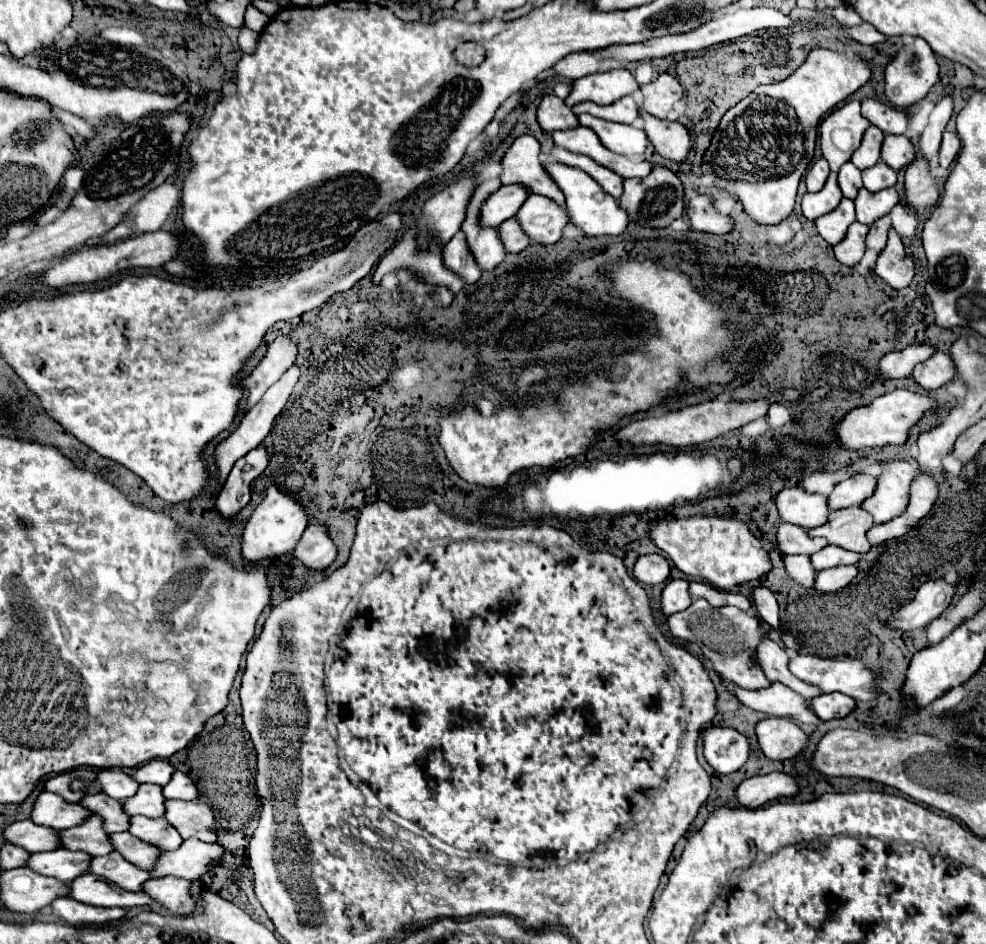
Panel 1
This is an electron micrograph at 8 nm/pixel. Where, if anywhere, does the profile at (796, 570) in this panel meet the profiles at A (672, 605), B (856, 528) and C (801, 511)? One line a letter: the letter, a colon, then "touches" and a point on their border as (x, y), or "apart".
A: apart
B: apart
C: apart

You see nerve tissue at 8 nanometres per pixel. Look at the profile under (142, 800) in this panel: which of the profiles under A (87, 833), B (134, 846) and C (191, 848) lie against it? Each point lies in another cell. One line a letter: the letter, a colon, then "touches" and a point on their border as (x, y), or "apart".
A: apart
B: apart
C: apart

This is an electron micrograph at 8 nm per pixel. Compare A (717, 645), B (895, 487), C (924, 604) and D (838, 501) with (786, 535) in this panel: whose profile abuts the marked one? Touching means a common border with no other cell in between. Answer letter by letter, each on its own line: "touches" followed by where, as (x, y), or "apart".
A: apart
B: apart
C: apart
D: apart

